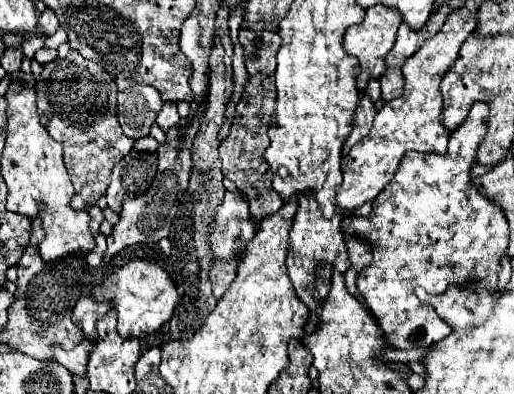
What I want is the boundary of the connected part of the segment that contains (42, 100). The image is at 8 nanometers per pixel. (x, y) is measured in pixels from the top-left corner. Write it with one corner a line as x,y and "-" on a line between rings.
70,50
66,58
56,58
42,66
42,74
34,88
38,94
40,124
46,126
50,136
64,148
64,164
74,184
74,198
70,204
86,210
106,194
114,164
134,146
134,140
128,138
118,124
116,82
102,66

